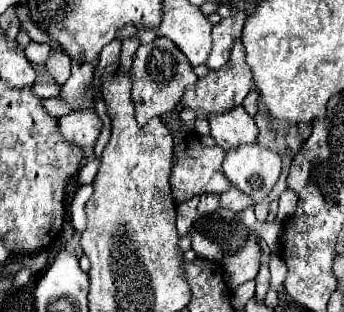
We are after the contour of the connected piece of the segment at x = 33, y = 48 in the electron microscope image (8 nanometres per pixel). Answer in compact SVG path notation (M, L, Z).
M30 42L26 48L24 48L24 54L26 58L32 62L32 64L44 64L48 60L48 54L50 54L50 46L48 44L40 44L40 42Z

